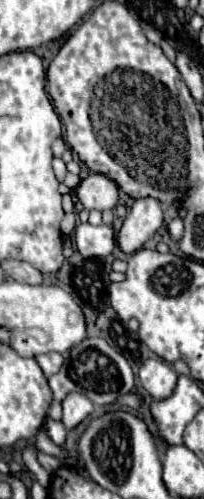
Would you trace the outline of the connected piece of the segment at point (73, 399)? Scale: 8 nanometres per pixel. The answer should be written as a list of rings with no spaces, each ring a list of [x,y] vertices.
[[[70,392],[64,400],[62,400],[62,408],[64,408],[64,416],[62,422],[66,428],[74,428],[78,426],[94,408],[94,404],[78,392]]]

